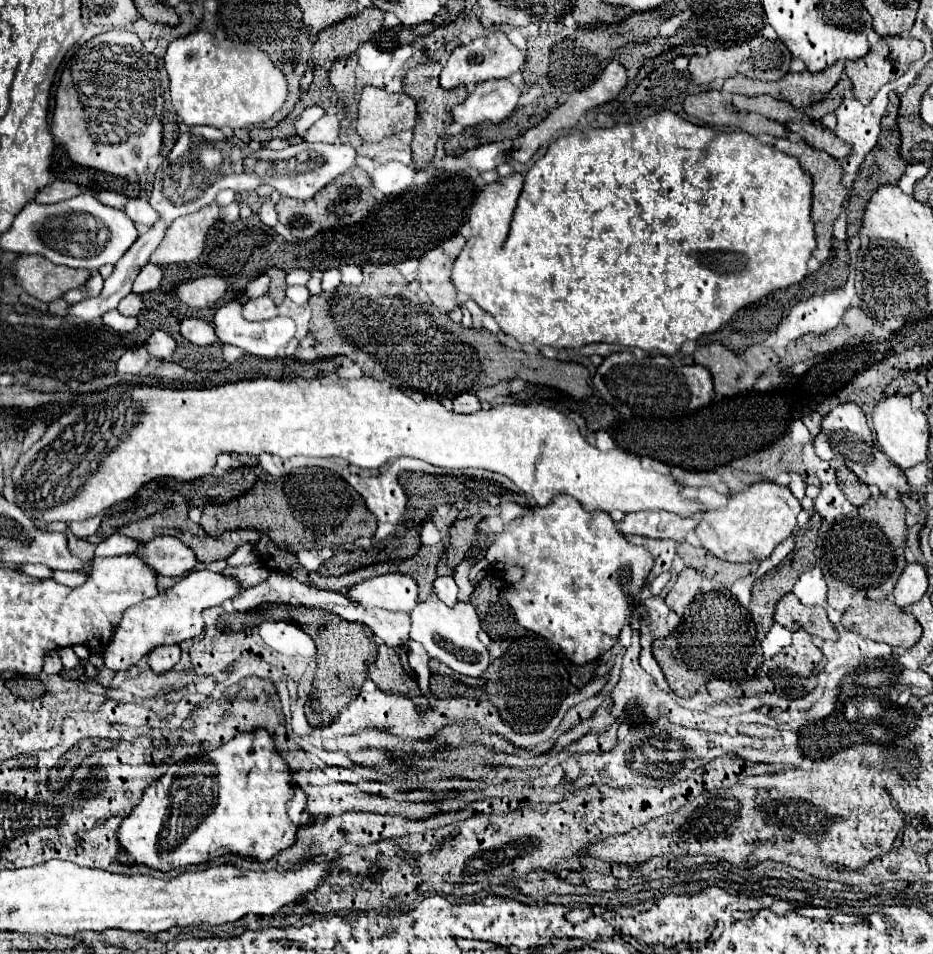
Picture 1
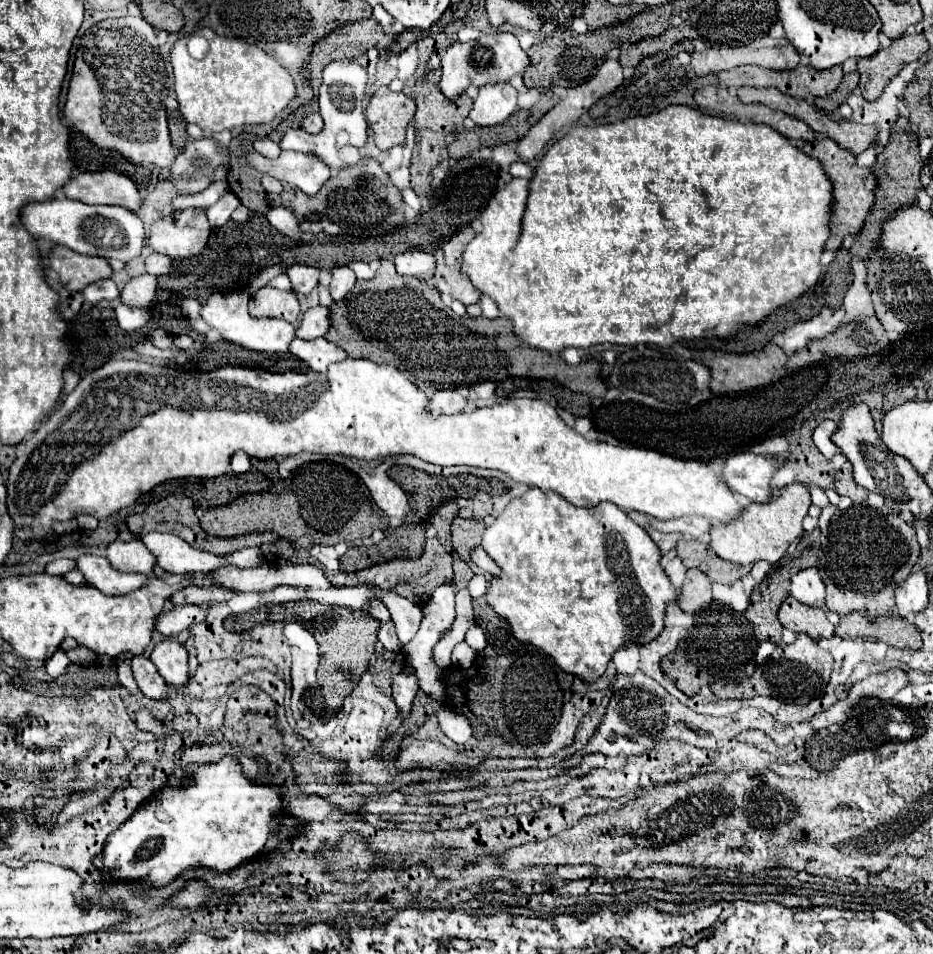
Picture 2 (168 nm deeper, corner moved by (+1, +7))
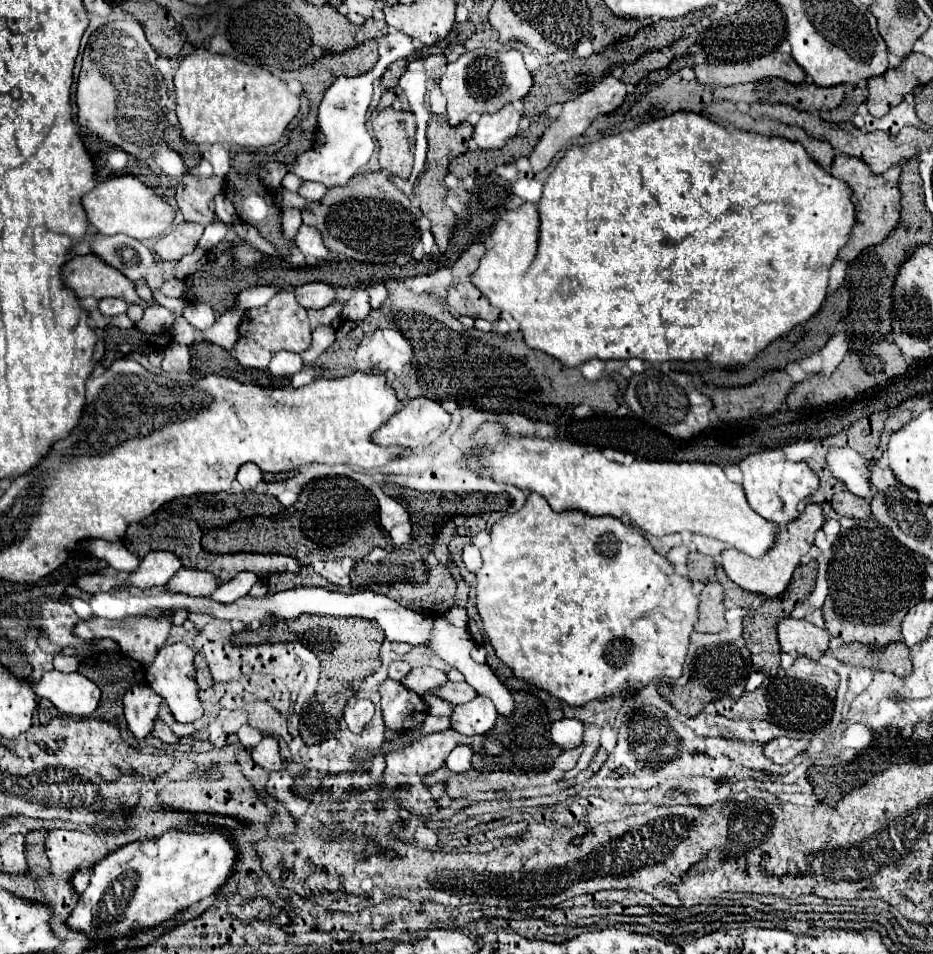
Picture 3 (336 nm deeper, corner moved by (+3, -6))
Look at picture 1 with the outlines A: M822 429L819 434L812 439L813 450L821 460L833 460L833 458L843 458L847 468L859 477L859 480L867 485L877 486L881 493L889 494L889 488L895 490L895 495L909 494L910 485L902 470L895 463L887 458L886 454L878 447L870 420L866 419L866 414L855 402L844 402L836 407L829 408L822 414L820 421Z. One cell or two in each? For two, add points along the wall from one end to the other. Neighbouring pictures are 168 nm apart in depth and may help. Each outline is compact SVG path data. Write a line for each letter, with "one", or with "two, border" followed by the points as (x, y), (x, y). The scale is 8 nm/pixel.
A: one

